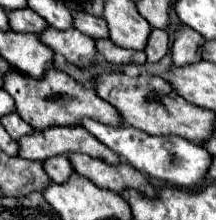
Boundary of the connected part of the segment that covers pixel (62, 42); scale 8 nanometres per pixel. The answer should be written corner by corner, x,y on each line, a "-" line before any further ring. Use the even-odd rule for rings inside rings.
47,28
39,36
53,52
65,56
67,62
75,64
77,68
89,68
95,62
97,48
95,40
81,34
79,30
51,30

